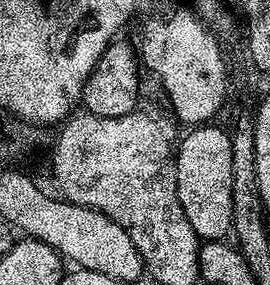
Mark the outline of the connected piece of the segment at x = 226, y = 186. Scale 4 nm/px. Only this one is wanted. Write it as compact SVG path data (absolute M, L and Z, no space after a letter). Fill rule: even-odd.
M208 122L195 126L174 153L177 170L177 198L189 226L200 238L200 241L223 240L232 231L233 222L233 146L230 131L225 127L214 128Z

